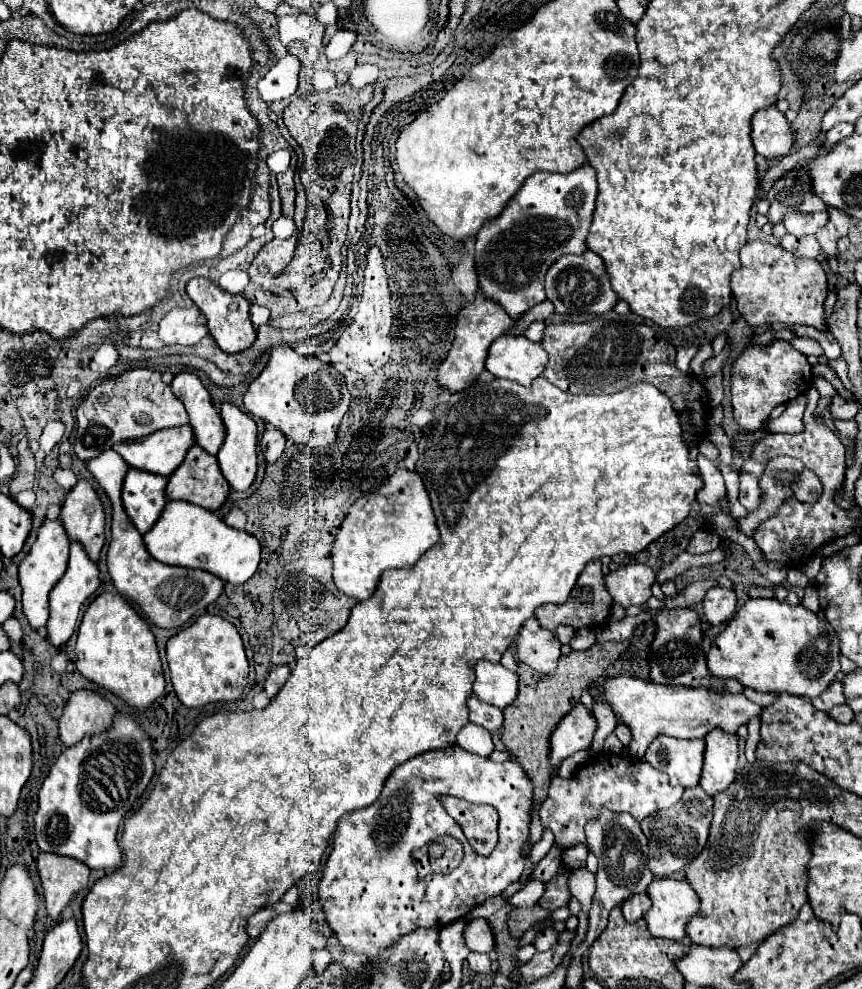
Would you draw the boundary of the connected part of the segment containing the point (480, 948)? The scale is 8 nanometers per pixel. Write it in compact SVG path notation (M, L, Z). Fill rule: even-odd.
M472 919L464 929L464 943L470 951L490 953L494 951L494 935L486 919Z

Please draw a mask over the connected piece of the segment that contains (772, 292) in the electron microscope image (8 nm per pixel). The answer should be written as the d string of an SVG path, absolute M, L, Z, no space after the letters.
M750 241L740 249L740 269L732 273L732 293L738 311L748 321L748 325L758 327L758 325L780 321L780 323L804 323L816 329L824 329L822 319L824 319L824 301L828 295L828 285L826 285L826 273L816 259L794 257L782 247L764 241Z

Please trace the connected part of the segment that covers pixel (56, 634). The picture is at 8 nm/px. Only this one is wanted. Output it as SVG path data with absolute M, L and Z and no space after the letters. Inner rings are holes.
M72 543L70 551L72 553L70 553L68 569L66 569L64 577L56 583L56 587L50 591L50 619L48 619L46 629L48 629L48 641L54 647L62 647L72 637L72 633L76 629L76 623L78 623L78 615L80 615L82 603L100 587L96 563L88 559L88 555L80 547L80 543Z

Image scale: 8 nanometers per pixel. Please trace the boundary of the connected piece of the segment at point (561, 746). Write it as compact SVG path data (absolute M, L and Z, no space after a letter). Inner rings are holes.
M578 703L572 707L572 711L556 725L556 729L552 731L550 737L550 777L556 775L558 765L570 757L572 753L580 751L580 749L588 749L592 743L596 731L596 719L592 713L588 713L588 709Z

